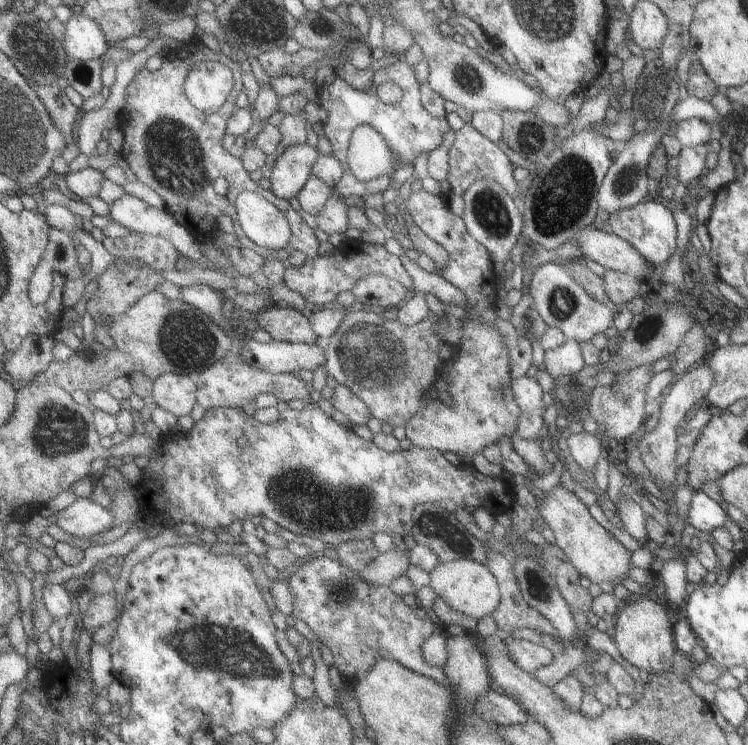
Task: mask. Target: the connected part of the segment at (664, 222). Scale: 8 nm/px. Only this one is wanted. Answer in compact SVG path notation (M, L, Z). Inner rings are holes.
M640 202L635 206L614 212L610 215L609 221L606 222L606 229L609 233L618 236L626 244L630 244L642 258L659 271L663 262L668 261L675 253L677 244L677 224L674 214L664 204L660 202Z

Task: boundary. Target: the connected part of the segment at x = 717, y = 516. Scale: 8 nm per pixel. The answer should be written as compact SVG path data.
M700 489L694 491L690 499L686 522L699 531L711 532L729 520L726 507L717 504Z

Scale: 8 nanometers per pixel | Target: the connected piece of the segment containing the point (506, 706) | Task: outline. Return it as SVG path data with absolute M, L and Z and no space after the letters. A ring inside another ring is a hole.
M494 687L476 702L474 708L486 722L496 722L499 726L516 726L530 719L516 701Z

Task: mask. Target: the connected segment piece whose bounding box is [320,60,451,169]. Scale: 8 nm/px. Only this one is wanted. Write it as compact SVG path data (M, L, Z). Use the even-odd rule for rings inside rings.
M404 60L388 64L374 71L374 82L370 90L357 90L349 86L335 73L334 82L320 87L321 104L328 111L328 122L325 124L326 136L333 144L333 154L347 163L347 150L353 131L360 125L374 128L392 150L396 168L402 165L415 164L416 158L422 154L430 154L443 142L445 135L451 130L446 118L432 116L422 106L419 92L418 78L415 66L407 64ZM384 82L394 82L404 92L404 98L398 104L384 104L376 95L376 88Z

